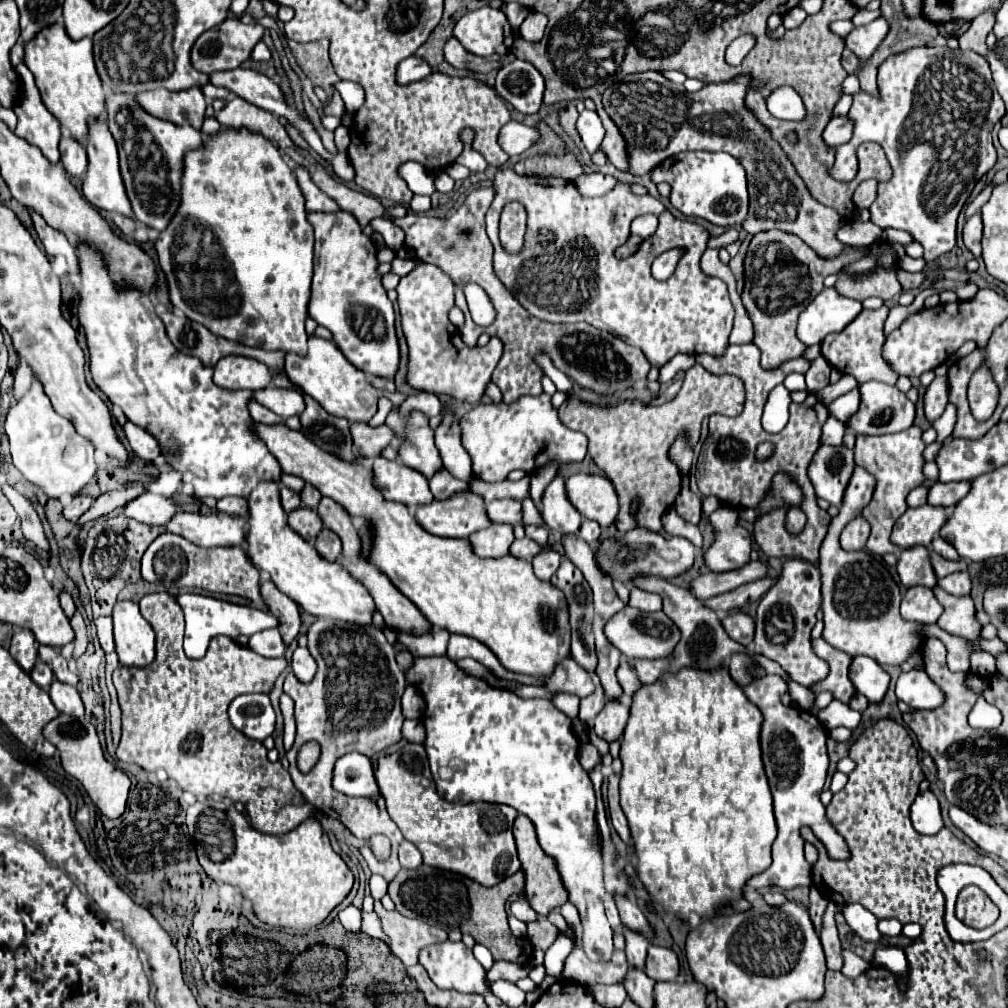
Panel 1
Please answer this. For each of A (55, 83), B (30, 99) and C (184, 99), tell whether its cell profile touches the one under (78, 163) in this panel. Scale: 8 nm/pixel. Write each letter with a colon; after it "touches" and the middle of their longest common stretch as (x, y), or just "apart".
A: touches (74, 138)
B: touches (58, 147)
C: apart

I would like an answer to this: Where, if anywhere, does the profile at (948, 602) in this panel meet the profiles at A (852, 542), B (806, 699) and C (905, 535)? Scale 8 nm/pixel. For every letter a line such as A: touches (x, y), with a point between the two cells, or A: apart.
A: apart
B: apart
C: apart

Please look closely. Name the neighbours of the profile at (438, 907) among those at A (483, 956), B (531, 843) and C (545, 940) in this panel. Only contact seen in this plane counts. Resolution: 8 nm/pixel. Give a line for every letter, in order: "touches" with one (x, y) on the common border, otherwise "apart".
A: touches (487, 948)
B: touches (524, 880)
C: touches (530, 941)

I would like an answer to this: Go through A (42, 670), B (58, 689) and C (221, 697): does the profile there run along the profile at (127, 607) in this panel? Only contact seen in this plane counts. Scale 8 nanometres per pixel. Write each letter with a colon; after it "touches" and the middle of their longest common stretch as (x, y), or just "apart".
A: apart
B: apart
C: touches (154, 641)

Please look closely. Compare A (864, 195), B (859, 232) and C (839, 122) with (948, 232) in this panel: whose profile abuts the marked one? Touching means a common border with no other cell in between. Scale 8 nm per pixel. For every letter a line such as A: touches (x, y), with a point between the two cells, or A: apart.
A: touches (876, 196)
B: touches (876, 225)
C: touches (852, 131)

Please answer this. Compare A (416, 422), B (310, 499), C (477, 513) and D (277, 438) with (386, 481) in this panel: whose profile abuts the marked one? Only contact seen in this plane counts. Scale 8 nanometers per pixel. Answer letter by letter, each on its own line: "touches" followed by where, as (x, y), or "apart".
A: touches (413, 469)
B: apart
C: touches (423, 505)
D: touches (383, 493)

